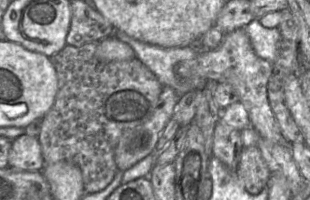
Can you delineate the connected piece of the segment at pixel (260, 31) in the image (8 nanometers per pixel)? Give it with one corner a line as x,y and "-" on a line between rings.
253,19
244,30
249,36
254,52
261,58
274,63
278,57
280,31
277,27
266,28
258,19

